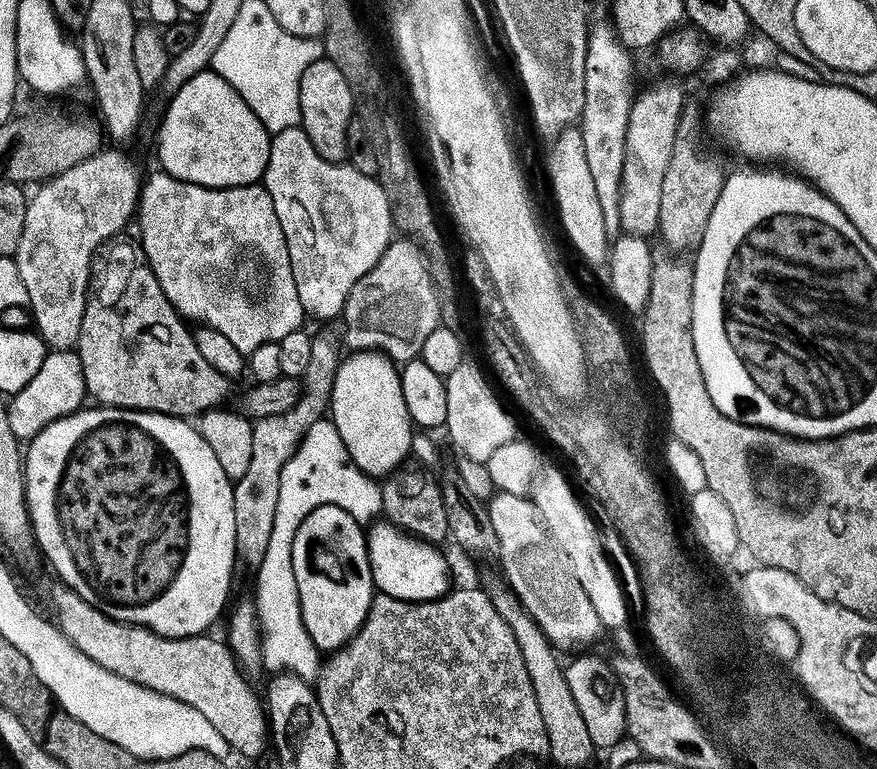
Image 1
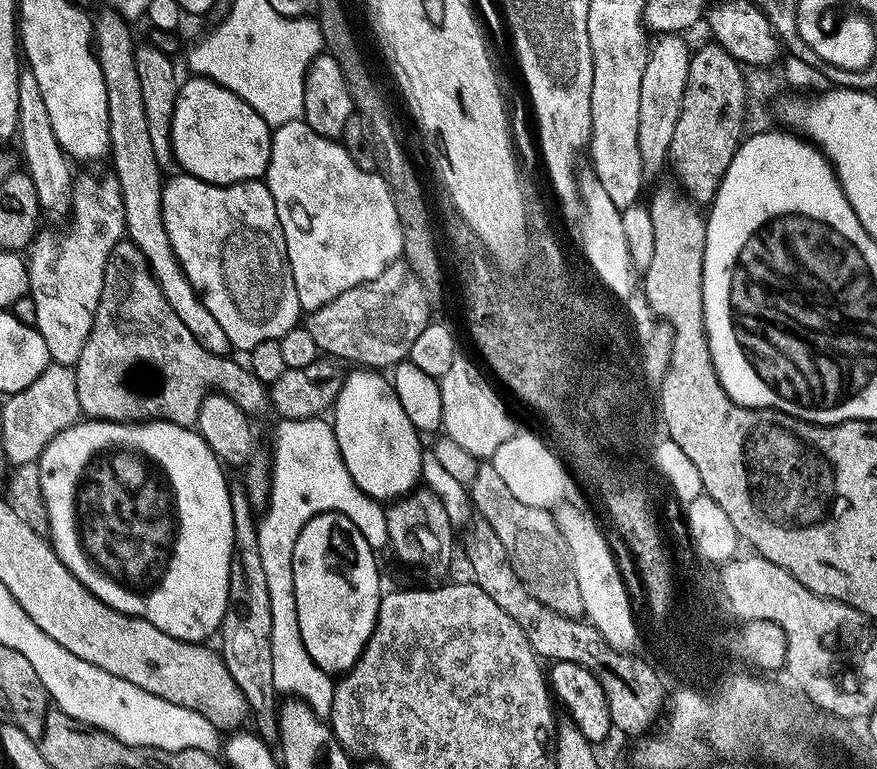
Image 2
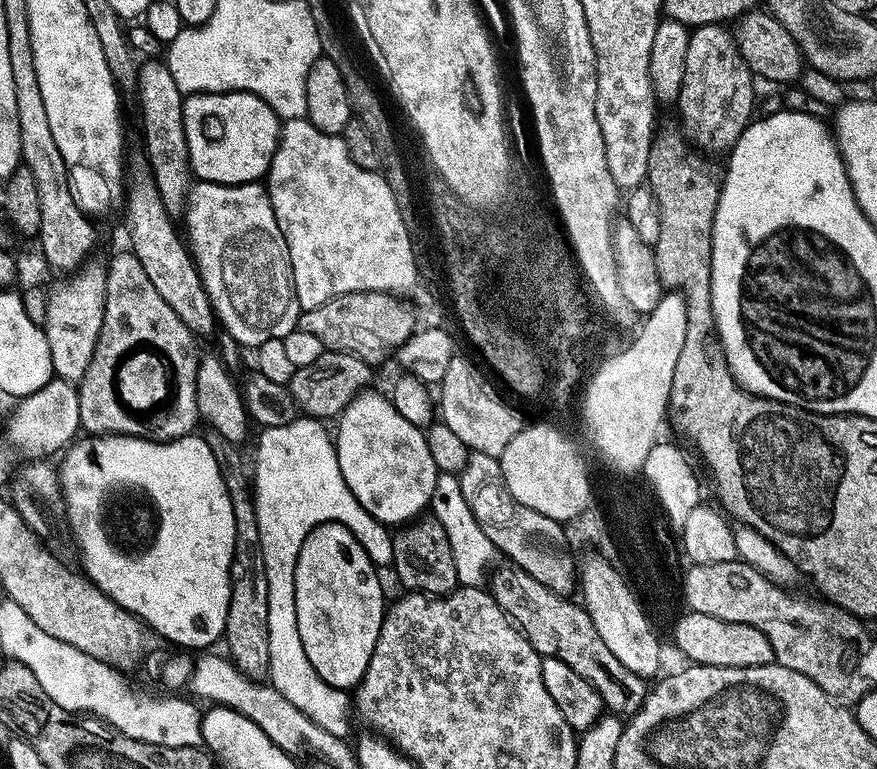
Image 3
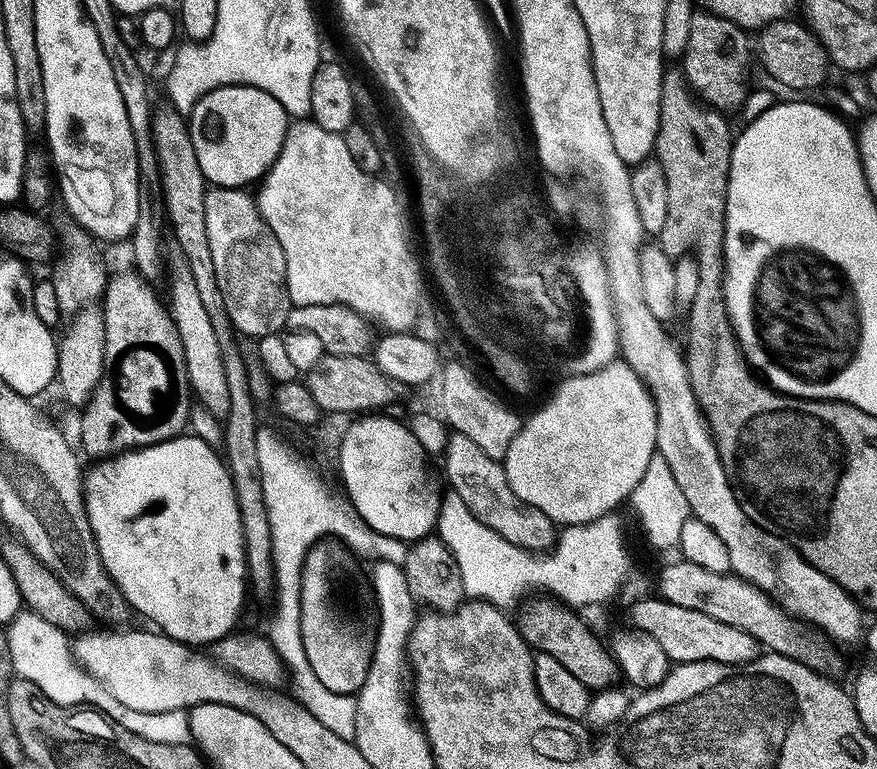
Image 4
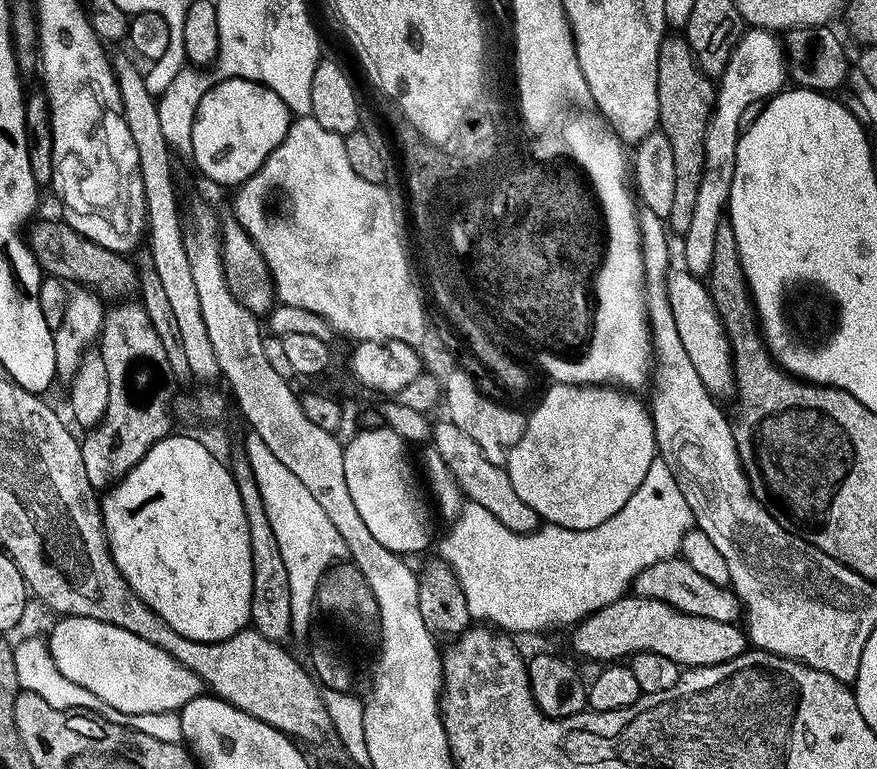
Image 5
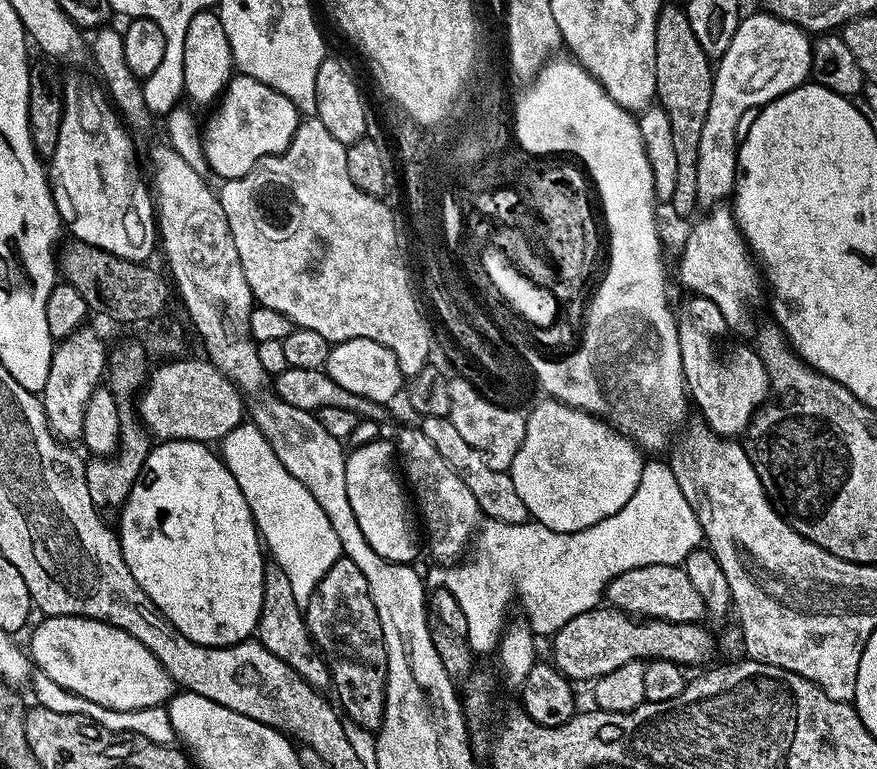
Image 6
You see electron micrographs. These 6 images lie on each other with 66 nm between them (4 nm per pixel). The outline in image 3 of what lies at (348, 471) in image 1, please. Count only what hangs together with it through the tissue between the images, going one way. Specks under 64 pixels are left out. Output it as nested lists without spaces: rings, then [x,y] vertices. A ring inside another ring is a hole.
[[[297,418],[286,426],[274,426],[263,429],[256,444],[256,478],[254,474],[254,501],[257,524],[260,531],[260,556],[264,563],[267,583],[269,610],[269,683],[300,712],[312,720],[320,728],[330,734],[345,739],[350,728],[350,698],[345,690],[332,687],[318,676],[310,659],[306,658],[305,647],[298,636],[297,611],[295,610],[295,563],[298,562],[299,551],[302,550],[306,538],[319,524],[341,523],[352,531],[357,539],[363,541],[366,554],[377,566],[391,565],[393,533],[385,525],[378,523],[354,498],[350,486],[346,486],[346,478],[342,478],[342,470],[338,466],[338,454],[330,432],[319,419]]]

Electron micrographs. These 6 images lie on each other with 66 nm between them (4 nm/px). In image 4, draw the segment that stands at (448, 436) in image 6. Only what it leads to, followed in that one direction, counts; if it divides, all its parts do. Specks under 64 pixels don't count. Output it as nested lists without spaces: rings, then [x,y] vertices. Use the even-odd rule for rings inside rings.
[[[452,432],[449,435],[448,445],[442,453],[443,460],[444,472],[448,475],[447,487],[456,492],[462,502],[466,502],[468,509],[483,524],[506,538],[506,542],[533,554],[547,553],[556,543],[558,528],[553,520],[512,493],[503,463],[490,458],[490,454],[485,454],[471,438],[466,438],[466,434]]]

